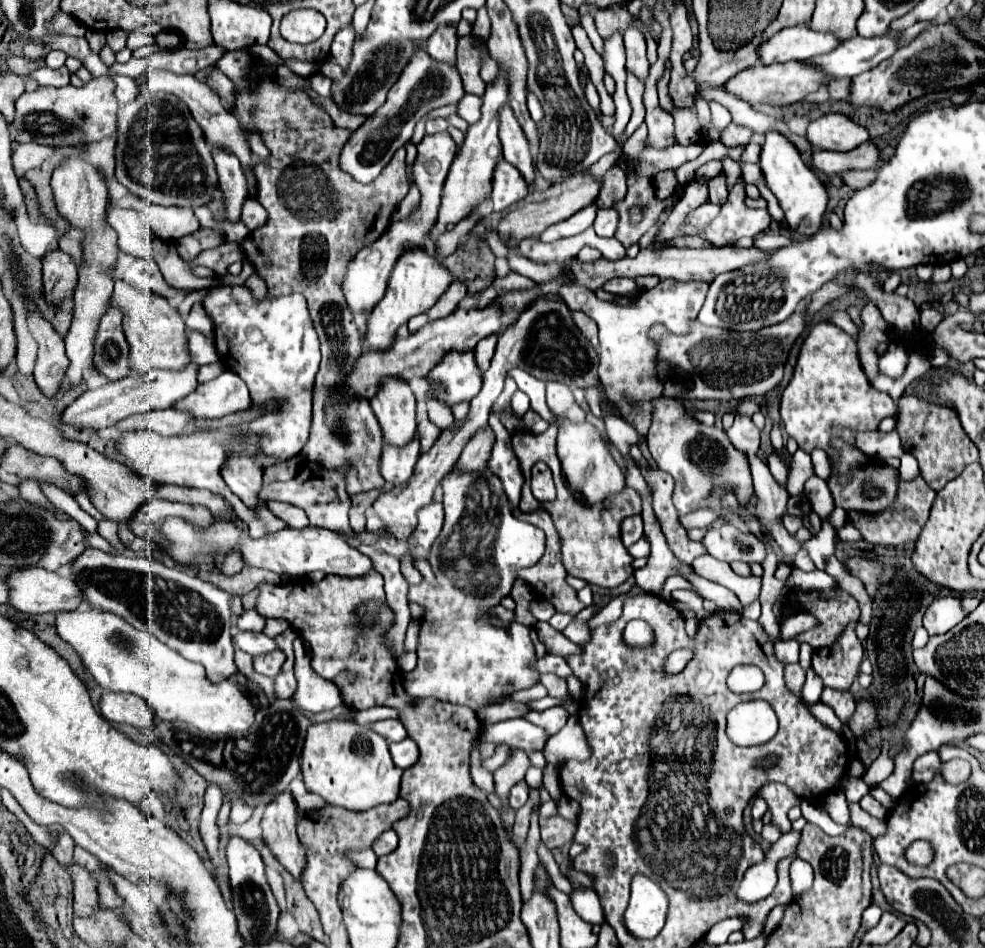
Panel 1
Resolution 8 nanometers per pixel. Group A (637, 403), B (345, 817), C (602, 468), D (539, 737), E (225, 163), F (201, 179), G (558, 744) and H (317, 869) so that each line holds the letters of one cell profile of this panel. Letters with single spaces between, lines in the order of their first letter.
A
B H
C
D
E
F
G

